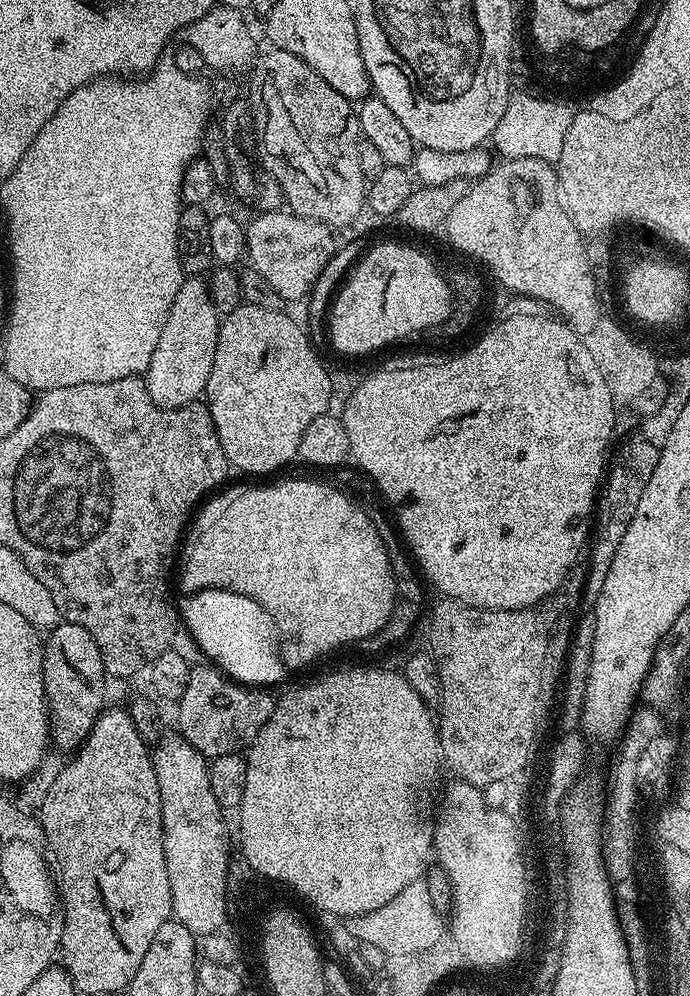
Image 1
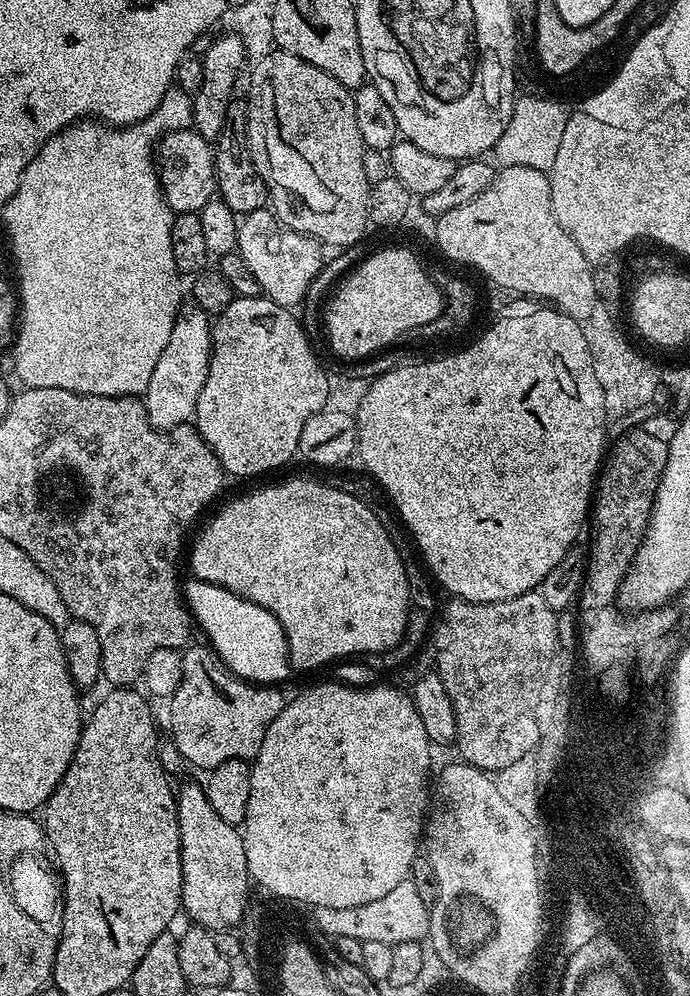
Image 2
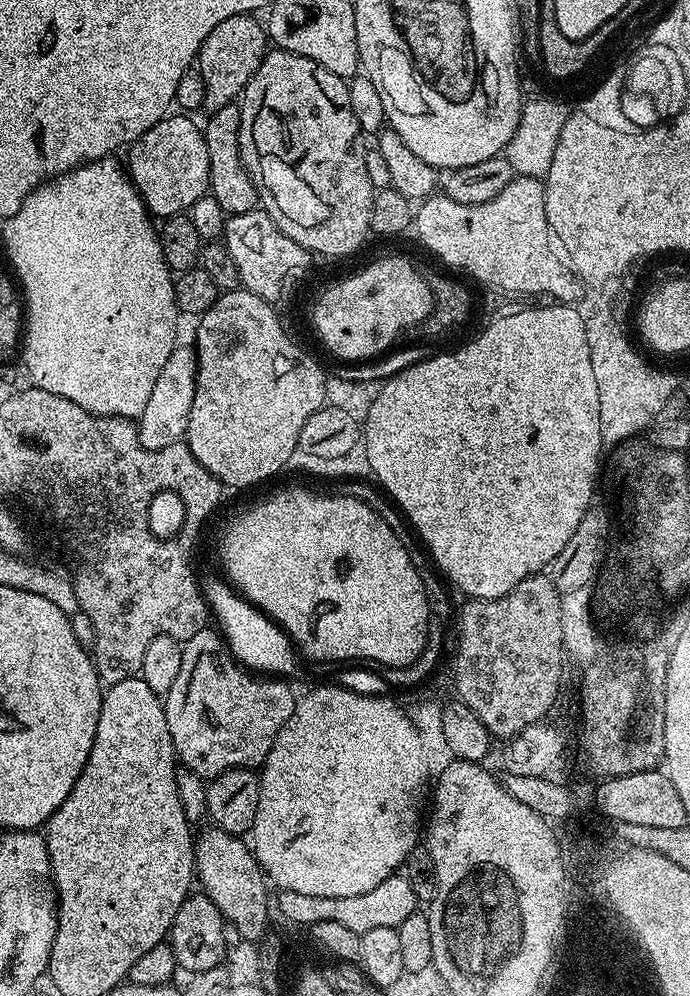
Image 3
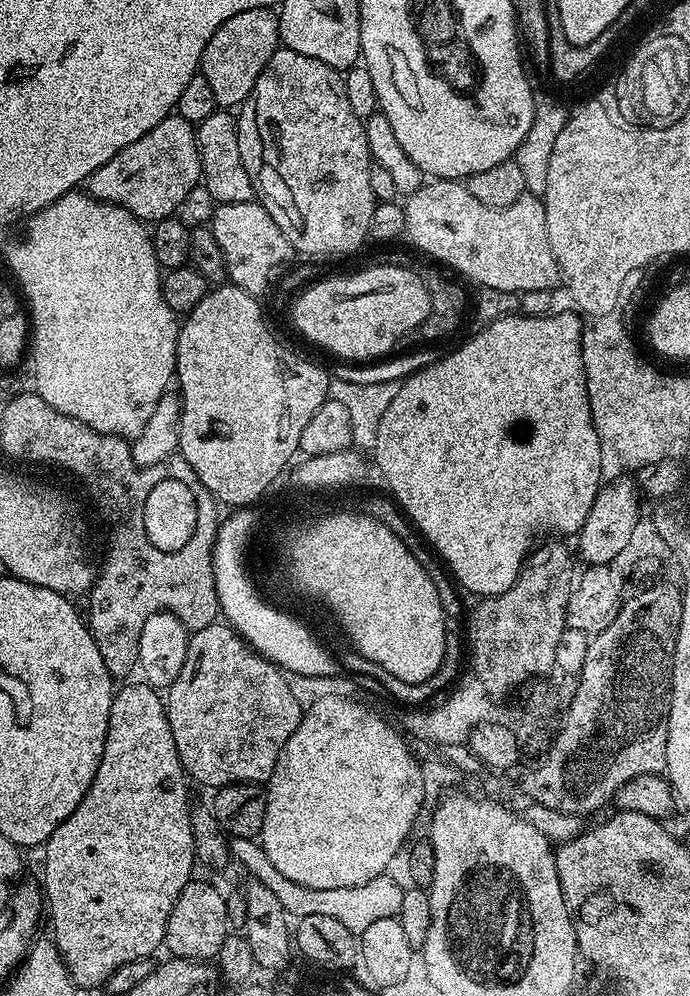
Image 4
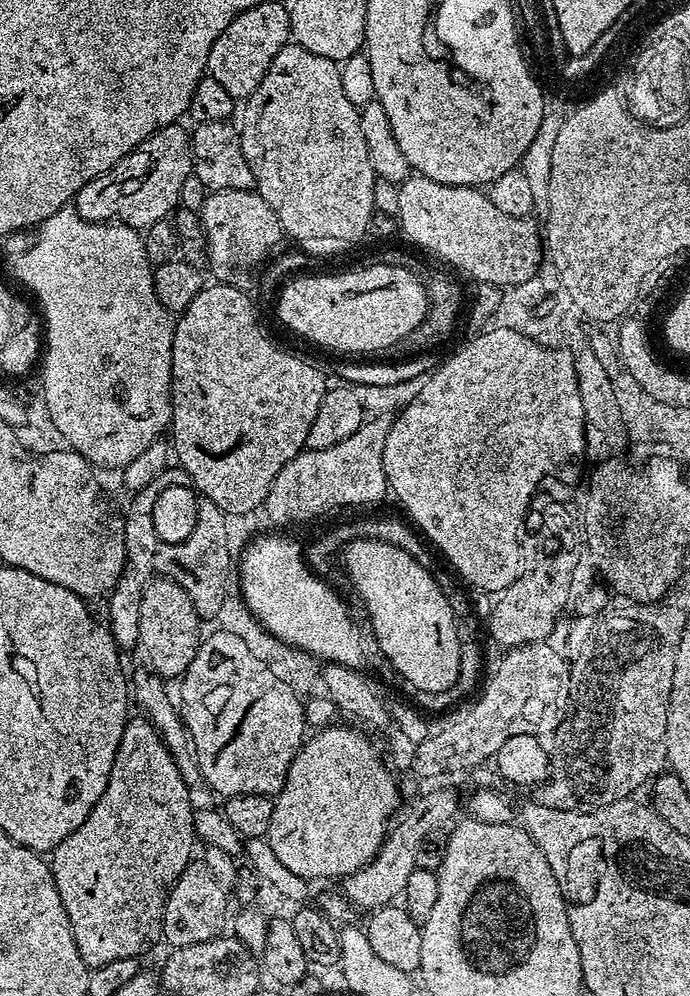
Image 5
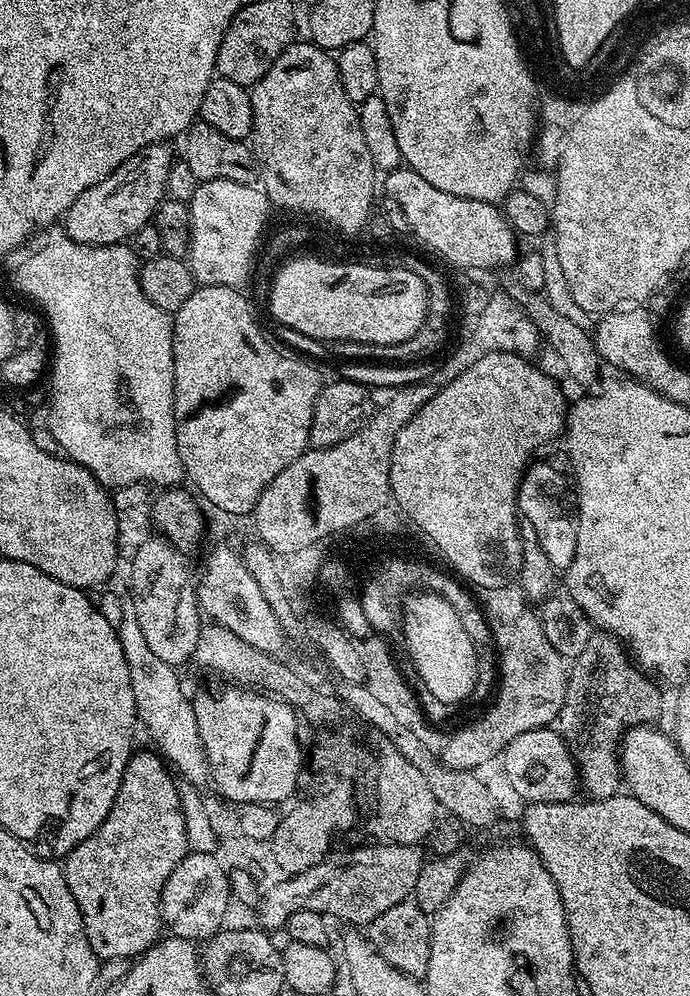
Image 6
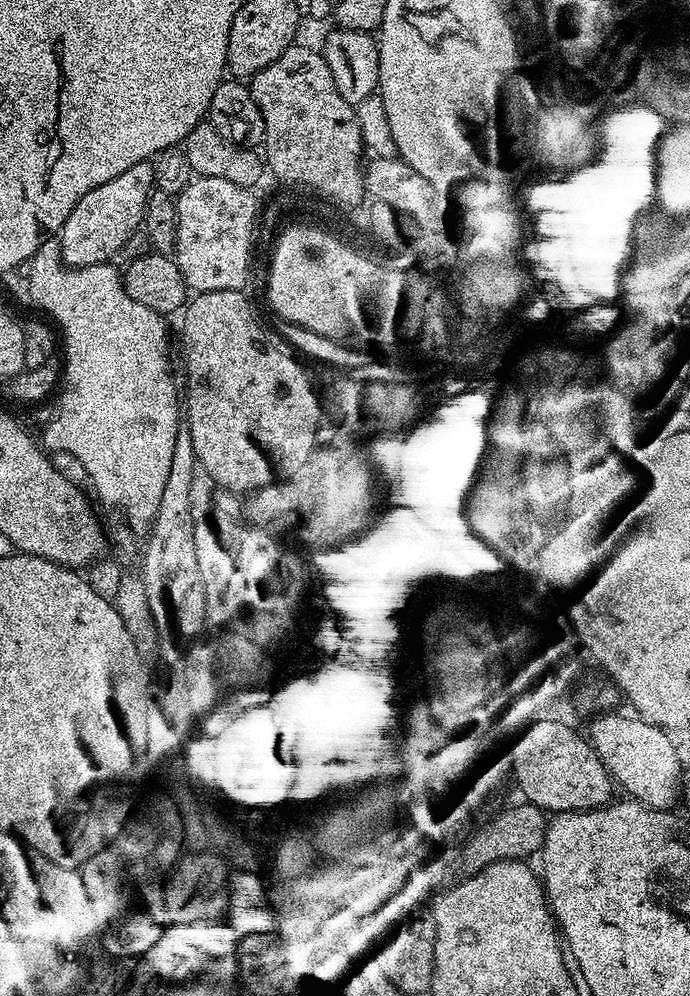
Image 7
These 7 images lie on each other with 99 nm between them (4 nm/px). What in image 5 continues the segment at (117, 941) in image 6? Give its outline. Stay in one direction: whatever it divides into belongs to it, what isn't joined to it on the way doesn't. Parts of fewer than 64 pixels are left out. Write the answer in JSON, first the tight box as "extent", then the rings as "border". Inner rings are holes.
{"extent":[50,719,196,969],"border":[[[129,719],[124,725],[124,733],[118,742],[118,750],[114,754],[114,764],[106,782],[106,790],[102,790],[102,796],[98,798],[94,810],[90,810],[86,822],[82,822],[82,826],[78,826],[78,830],[74,830],[62,842],[58,842],[58,846],[53,848],[50,853],[50,867],[56,883],[56,893],[60,896],[62,906],[66,906],[66,914],[70,918],[70,930],[74,930],[74,942],[78,942],[78,954],[82,954],[84,963],[88,965],[89,969],[106,966],[106,962],[115,962],[117,958],[143,957],[143,952],[155,940],[161,939],[164,905],[168,900],[168,894],[175,886],[176,879],[194,860],[194,855],[192,855],[192,844],[194,845],[196,840],[196,831],[192,829],[194,803],[192,804],[192,796],[188,791],[190,791],[190,785],[183,780],[179,767],[165,746],[163,738],[159,736],[158,730],[148,719]]]}

